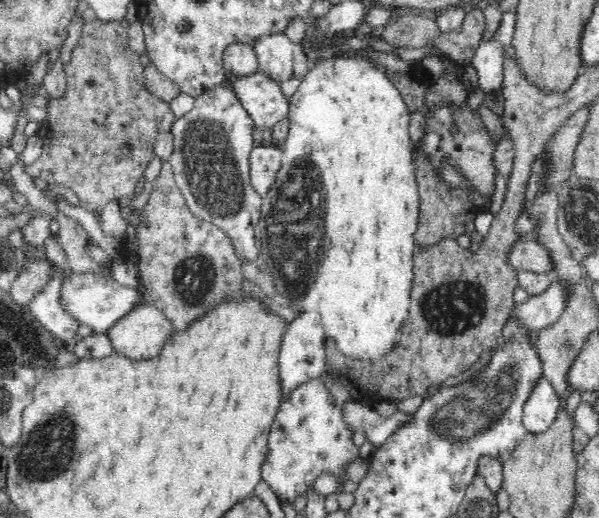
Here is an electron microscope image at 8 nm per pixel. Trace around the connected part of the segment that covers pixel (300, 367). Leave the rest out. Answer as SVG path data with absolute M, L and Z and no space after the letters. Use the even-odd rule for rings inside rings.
M299 310L295 320L286 326L279 357L279 374L282 379L282 398L292 387L299 386L311 378L317 378L326 372L326 346L321 325L321 316L316 310Z

